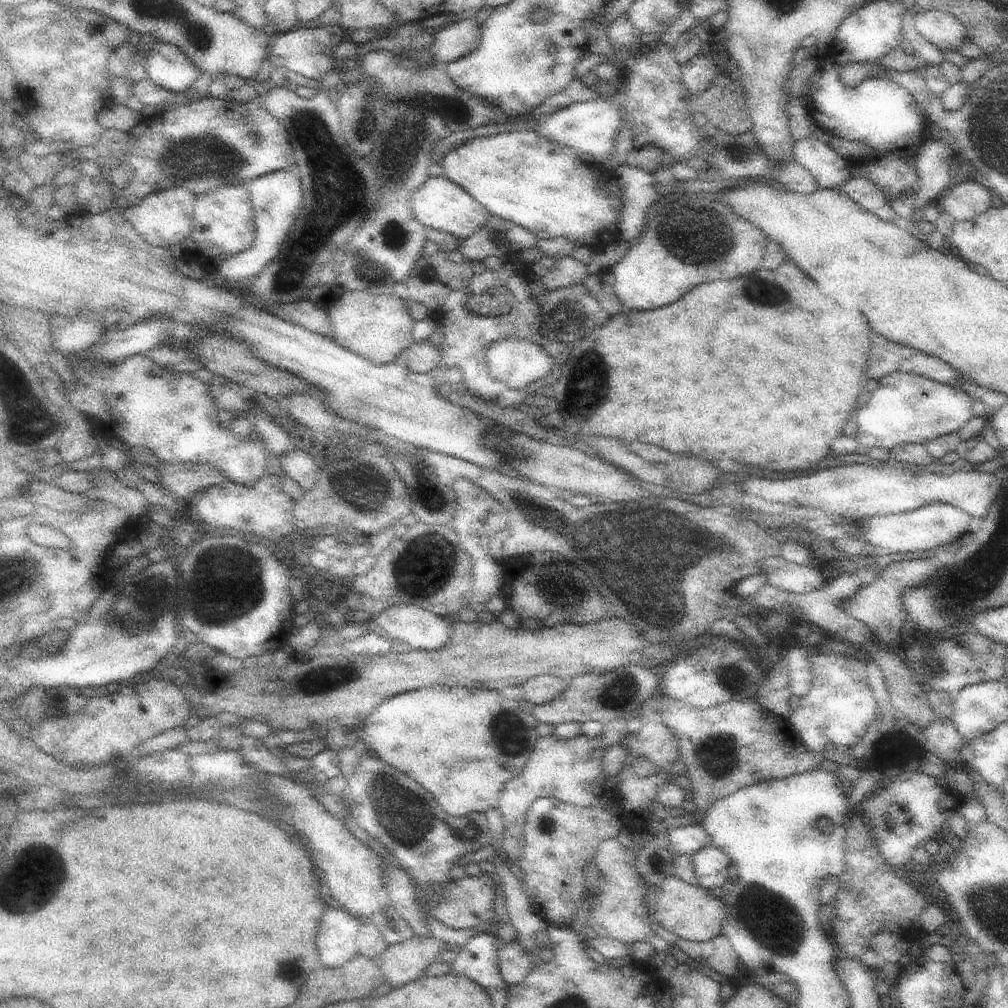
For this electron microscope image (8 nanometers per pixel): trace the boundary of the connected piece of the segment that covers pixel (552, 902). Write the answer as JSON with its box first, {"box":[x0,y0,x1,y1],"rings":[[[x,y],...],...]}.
{"box":[514,797,624,928],"rings":[[[540,797],[530,807],[523,832],[525,846],[521,856],[514,857],[518,866],[526,874],[526,880],[522,880],[522,882],[531,898],[533,912],[550,926],[569,928],[570,924],[574,922],[578,906],[586,898],[586,888],[588,888],[584,883],[584,866],[588,862],[594,861],[602,841],[617,838],[620,834],[620,830],[624,826],[623,812],[613,797],[610,797],[609,808],[605,811],[598,806],[579,807],[578,805],[569,805],[556,797]]]}

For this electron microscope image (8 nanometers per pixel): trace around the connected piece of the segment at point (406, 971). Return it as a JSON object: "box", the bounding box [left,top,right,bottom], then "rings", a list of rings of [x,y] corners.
{"box":[376,935,450,989],"rings":[[[414,935],[411,939],[404,942],[390,945],[386,950],[376,958],[376,964],[384,975],[385,981],[397,989],[403,987],[409,982],[422,978],[426,975],[428,967],[436,960],[438,960],[446,950],[449,950],[450,944],[446,944],[444,941],[430,936],[426,938],[420,938],[418,935]]]}

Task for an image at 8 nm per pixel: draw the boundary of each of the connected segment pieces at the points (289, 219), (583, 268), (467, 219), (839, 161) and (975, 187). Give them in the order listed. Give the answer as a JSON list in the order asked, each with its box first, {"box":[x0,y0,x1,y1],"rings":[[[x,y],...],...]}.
[{"box":[214,169,303,290],"rings":[[[280,169],[253,180],[249,186],[253,215],[256,225],[256,238],[253,245],[243,253],[234,255],[222,263],[214,286],[231,290],[239,282],[259,275],[278,253],[289,237],[303,207],[303,188],[301,177],[296,170]]]},{"box":[542,255,587,291],"rings":[[[568,255],[557,260],[554,268],[544,275],[542,282],[548,291],[555,291],[580,284],[587,276],[587,266]]]},{"box":[413,175,490,242],"rings":[[[438,175],[430,177],[422,186],[413,193],[413,209],[416,218],[425,226],[441,230],[459,238],[460,242],[472,236],[479,228],[482,228],[490,218],[490,213],[481,202],[448,177]]]},{"box":[793,136,852,189],"rings":[[[815,136],[794,142],[793,158],[812,173],[820,189],[840,188],[852,178],[852,163],[828,143]]]},{"box":[936,179,995,221],"rings":[[[981,179],[954,181],[940,196],[936,204],[957,221],[969,221],[987,212],[995,197]]]}]

